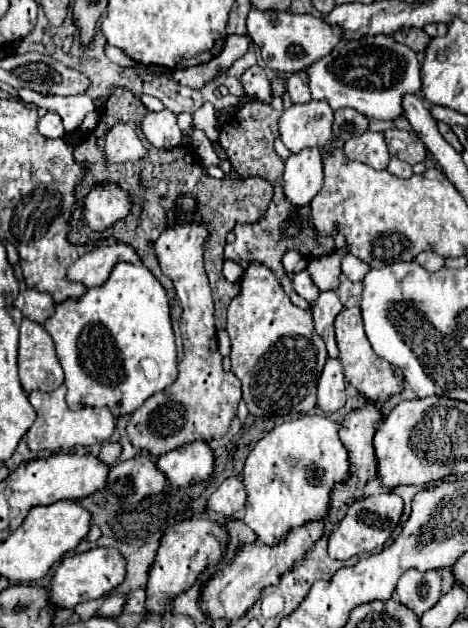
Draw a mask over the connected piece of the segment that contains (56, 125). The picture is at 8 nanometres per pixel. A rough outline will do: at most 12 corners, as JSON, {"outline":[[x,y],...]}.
{"outline":[[51,112],[39,118],[39,132],[45,138],[63,138],[61,118]]}

